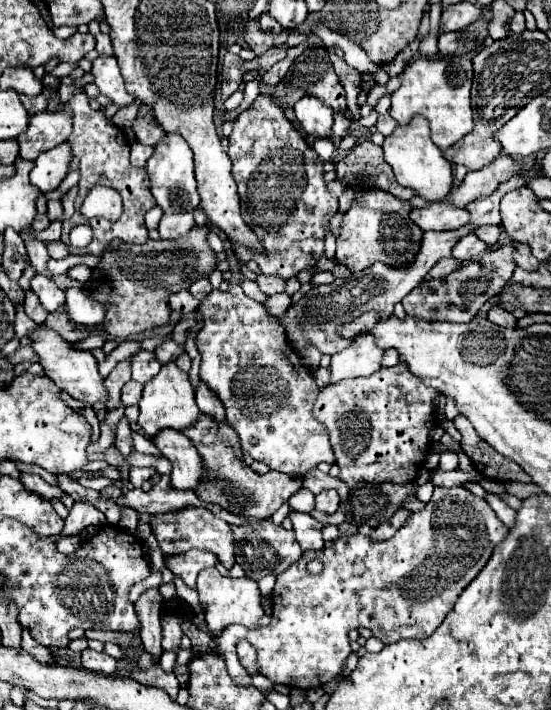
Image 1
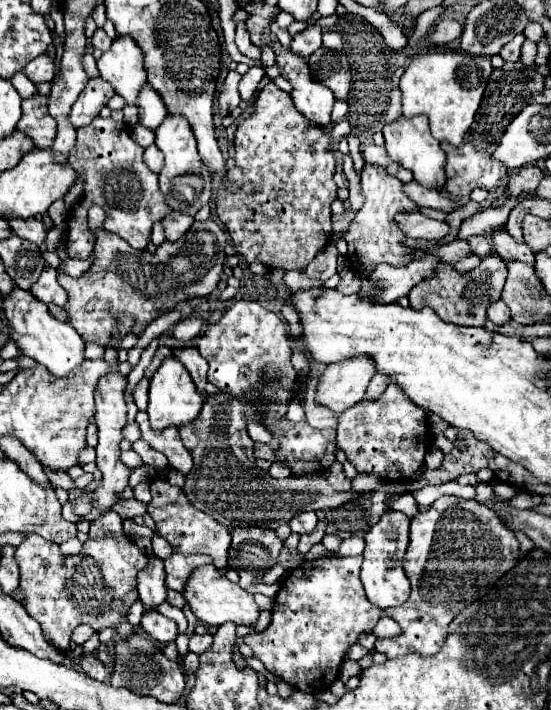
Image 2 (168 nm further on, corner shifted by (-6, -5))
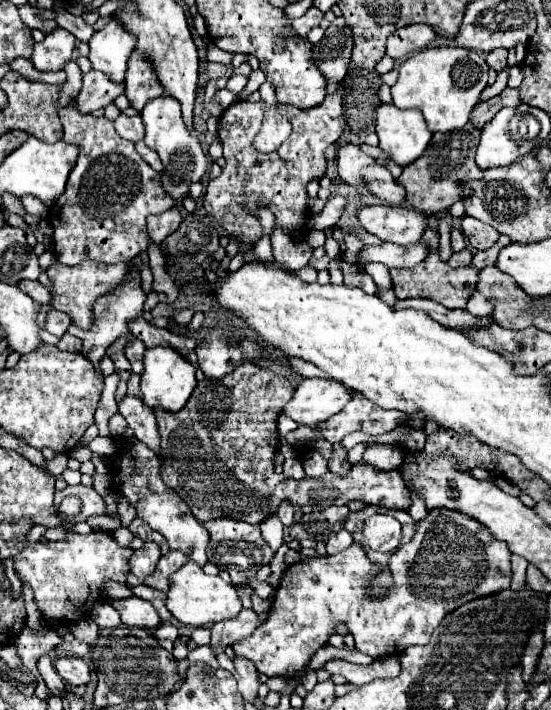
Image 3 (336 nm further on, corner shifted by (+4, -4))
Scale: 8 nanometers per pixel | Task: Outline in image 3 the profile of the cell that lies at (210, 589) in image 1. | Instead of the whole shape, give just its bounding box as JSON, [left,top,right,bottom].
[166,561,242,627]

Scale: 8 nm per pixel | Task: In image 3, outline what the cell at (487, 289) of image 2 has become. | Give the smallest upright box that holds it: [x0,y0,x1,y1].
[390,227,478,309]

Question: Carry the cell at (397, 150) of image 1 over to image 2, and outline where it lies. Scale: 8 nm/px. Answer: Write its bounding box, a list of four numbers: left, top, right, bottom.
[384,116,446,190]

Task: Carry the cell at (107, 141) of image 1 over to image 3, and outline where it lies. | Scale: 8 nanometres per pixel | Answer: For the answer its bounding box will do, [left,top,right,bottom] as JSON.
[50,103,174,265]

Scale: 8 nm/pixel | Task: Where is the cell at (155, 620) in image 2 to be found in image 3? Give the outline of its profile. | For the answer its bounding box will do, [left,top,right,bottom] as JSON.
[112,597,160,629]

